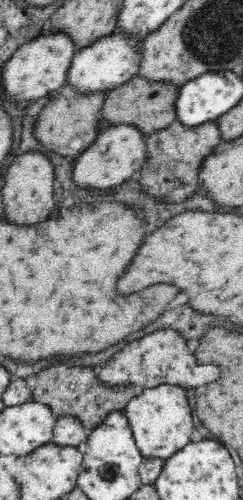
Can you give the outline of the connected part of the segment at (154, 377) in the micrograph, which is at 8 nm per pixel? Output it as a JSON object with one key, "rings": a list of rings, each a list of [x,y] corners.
{"rings":[[[174,329],[156,331],[138,341],[128,343],[120,353],[116,353],[110,361],[106,361],[106,365],[100,371],[100,380],[108,386],[132,383],[142,386],[143,389],[158,387],[162,383],[172,383],[184,389],[200,387],[200,385],[208,385],[216,381],[218,377],[220,377],[220,369],[212,365],[208,367],[198,365],[196,357],[186,347],[186,339]]]}

